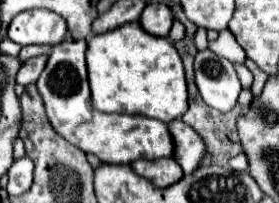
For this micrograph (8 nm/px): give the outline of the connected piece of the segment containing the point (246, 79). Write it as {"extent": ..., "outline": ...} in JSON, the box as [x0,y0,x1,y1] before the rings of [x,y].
{"extent":[234,64,253,89],"outline":[[[234,64],[234,68],[243,89],[250,89],[253,83],[253,74],[244,64]]]}

